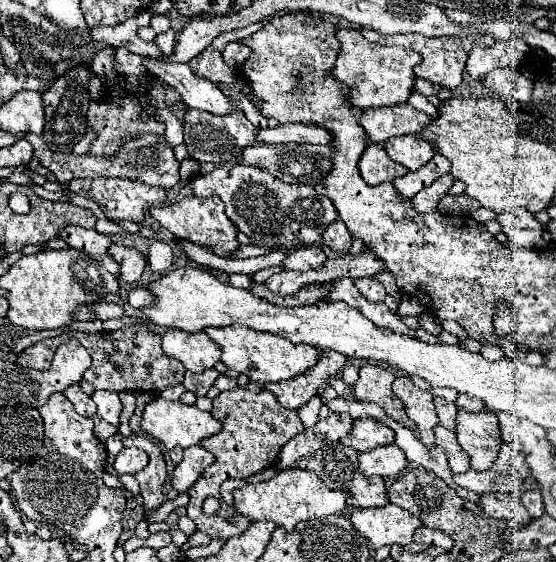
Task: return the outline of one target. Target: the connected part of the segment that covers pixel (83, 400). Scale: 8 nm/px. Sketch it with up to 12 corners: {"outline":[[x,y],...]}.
{"outline":[[79,383],[63,393],[83,417],[93,417],[97,411],[93,399],[81,391]]}

